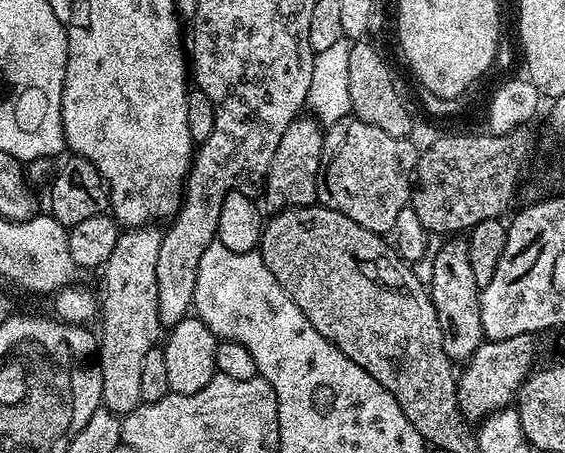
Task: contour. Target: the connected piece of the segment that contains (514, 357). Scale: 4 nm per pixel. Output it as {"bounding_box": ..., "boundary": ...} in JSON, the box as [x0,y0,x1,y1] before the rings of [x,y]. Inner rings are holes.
{"bounding_box":[457,335,536,420],"boundary":[[[532,335],[513,336],[496,342],[484,340],[457,374],[459,411],[468,420],[482,420],[493,412],[504,410],[516,401],[523,381],[536,369],[535,342]]]}

